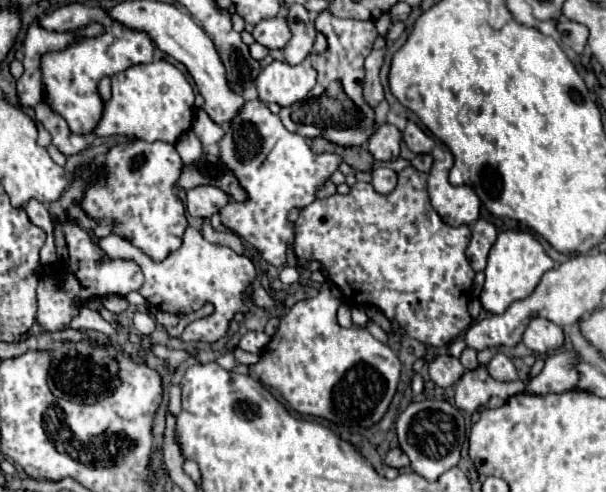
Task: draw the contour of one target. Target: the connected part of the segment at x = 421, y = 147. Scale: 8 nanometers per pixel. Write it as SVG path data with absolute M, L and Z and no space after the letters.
M413 121L407 123L407 127L405 127L405 131L403 131L403 139L405 139L407 147L409 147L413 153L419 153L419 155L431 153L433 147L435 147L435 141L433 141L427 133L423 133Z

